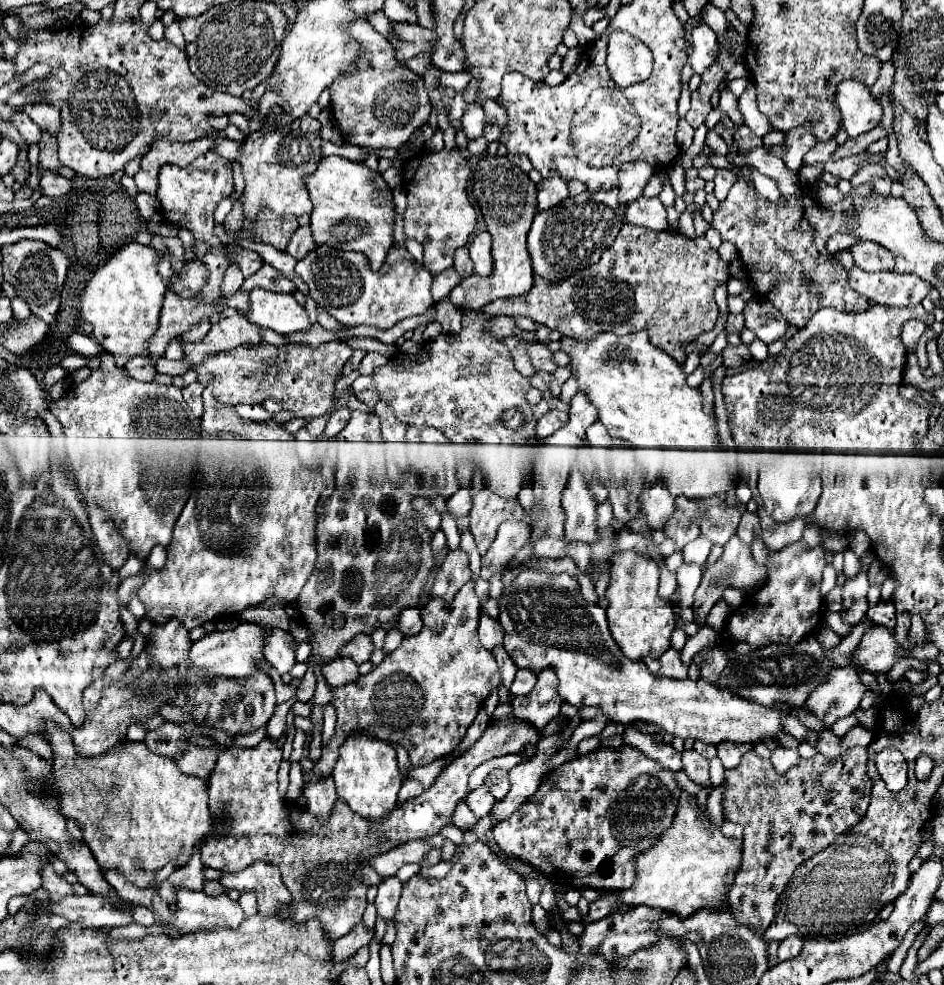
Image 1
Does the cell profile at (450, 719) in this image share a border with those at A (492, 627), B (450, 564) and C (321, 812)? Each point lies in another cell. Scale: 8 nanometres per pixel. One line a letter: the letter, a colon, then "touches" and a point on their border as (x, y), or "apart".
A: touches (479, 637)
B: touches (453, 597)
C: touches (319, 776)

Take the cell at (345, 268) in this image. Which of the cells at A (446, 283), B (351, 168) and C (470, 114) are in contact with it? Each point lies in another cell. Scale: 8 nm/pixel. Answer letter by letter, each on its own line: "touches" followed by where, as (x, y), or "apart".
A: touches (431, 291)
B: touches (359, 252)
C: apart

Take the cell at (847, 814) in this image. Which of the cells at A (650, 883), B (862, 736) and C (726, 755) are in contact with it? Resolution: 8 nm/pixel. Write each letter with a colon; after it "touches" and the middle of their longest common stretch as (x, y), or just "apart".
A: touches (741, 857)
B: touches (857, 745)
C: touches (740, 760)

